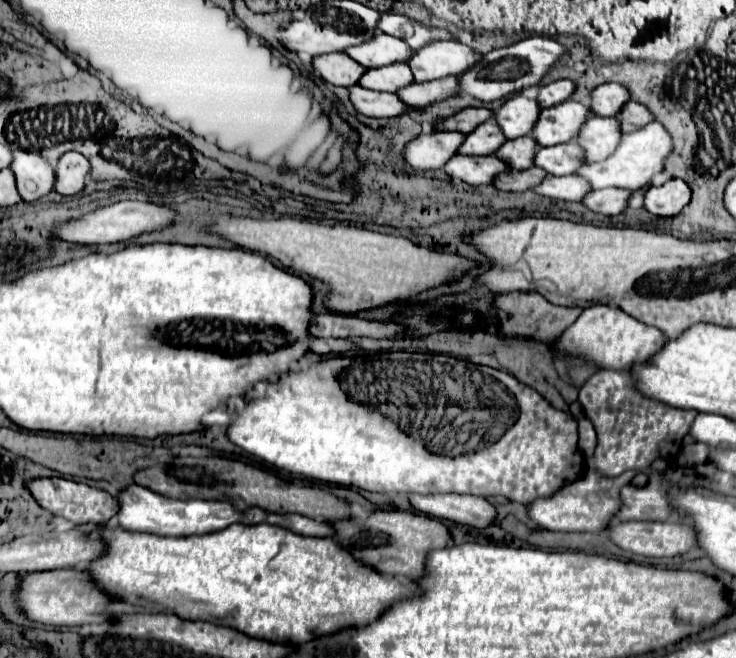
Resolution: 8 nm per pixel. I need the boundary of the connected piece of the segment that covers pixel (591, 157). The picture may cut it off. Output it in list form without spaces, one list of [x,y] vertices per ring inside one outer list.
[[[588,117],[588,125],[580,131],[576,139],[578,145],[584,145],[588,161],[604,161],[608,159],[622,139],[620,121],[616,117]]]

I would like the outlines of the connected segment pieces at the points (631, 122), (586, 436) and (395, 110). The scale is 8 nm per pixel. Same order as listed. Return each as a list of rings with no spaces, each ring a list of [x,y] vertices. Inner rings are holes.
[[[630,101],[628,107],[624,107],[624,113],[618,117],[624,125],[624,131],[630,133],[630,131],[636,131],[636,129],[642,129],[644,125],[652,123],[654,121],[654,115],[652,111],[642,105],[642,103],[636,103],[636,101]]]
[[[584,417],[580,419],[580,441],[578,441],[582,453],[586,457],[592,457],[594,455],[594,447],[596,447],[596,433],[594,433],[594,427],[592,423]]]
[[[360,85],[350,87],[350,99],[354,107],[368,117],[400,117],[418,109],[400,101],[396,93],[372,93],[370,89],[362,89]]]

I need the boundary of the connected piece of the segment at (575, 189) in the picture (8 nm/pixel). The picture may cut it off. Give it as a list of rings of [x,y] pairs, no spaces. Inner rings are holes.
[[[550,175],[538,187],[534,187],[534,191],[540,195],[546,195],[550,199],[582,201],[592,191],[592,185],[580,175],[564,175],[564,177]]]

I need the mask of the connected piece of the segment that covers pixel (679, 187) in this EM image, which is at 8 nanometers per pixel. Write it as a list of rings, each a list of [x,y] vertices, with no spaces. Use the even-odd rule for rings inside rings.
[[[670,179],[660,187],[650,187],[646,193],[646,209],[660,217],[678,215],[690,203],[692,191],[682,179]]]

